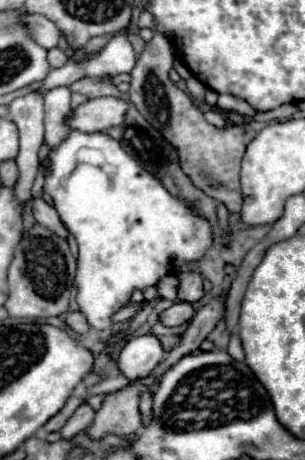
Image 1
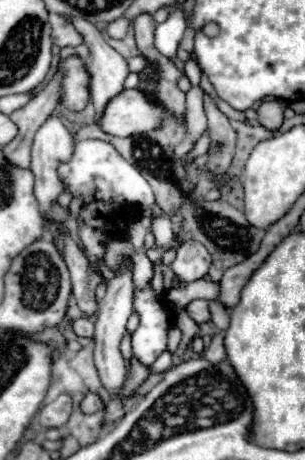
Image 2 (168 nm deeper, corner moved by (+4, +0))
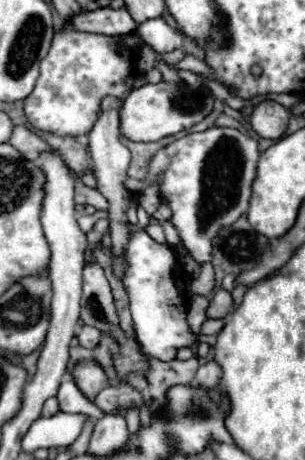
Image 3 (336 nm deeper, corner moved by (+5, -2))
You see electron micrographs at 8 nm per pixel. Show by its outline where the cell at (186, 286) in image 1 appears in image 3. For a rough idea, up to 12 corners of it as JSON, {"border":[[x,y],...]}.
{"border":[[210,127],[152,157],[196,263],[248,211],[256,139]]}

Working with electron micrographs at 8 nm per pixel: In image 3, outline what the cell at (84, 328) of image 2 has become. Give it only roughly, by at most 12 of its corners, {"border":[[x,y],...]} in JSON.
{"border":[[82,325],[76,337],[82,347],[94,349],[100,341],[96,327]]}

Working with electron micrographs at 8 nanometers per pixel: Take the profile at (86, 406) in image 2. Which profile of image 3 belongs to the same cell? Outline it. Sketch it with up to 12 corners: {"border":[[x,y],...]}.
{"border":[[128,383],[102,389],[94,405],[104,413],[140,407],[142,395]]}

